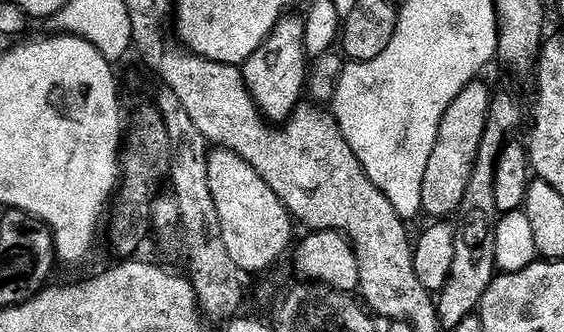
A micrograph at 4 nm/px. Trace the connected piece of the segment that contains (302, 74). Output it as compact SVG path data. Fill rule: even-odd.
M283 16L268 40L264 40L262 47L252 52L252 56L248 56L248 60L240 67L252 100L258 105L263 118L271 124L284 124L290 119L303 101L304 91L308 86L306 19L302 16L290 17Z

